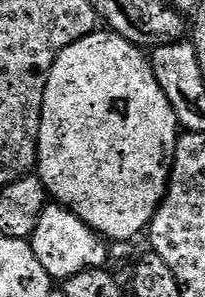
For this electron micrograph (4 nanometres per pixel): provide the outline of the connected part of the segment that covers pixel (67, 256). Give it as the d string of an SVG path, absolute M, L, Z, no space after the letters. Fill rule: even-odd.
M56 201L50 202L41 214L31 242L35 257L39 257L39 265L47 269L50 280L53 281L64 281L75 277L75 273L108 264L110 244L96 231L92 231L79 216Z

